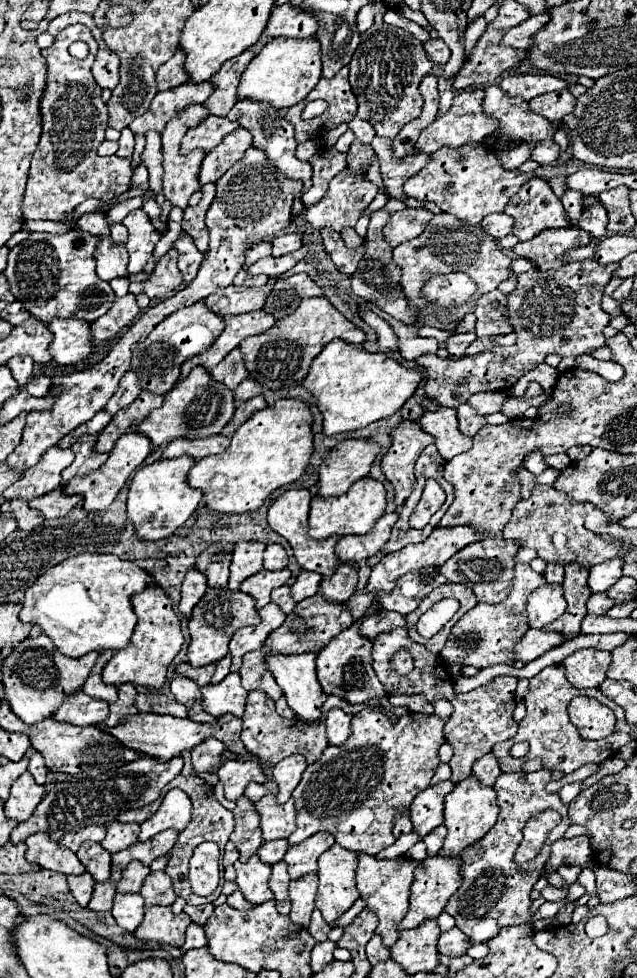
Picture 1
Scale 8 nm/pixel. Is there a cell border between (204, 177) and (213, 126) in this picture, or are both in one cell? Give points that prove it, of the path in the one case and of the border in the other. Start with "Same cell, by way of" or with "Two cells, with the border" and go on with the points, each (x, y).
Two cells, with the border (206, 153), (221, 145), (229, 134), (236, 132), (240, 127)

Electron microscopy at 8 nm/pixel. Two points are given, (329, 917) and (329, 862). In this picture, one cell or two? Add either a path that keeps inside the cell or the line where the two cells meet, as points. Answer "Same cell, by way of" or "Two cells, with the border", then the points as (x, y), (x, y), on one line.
Same cell, by way of (329, 915), (337, 893)

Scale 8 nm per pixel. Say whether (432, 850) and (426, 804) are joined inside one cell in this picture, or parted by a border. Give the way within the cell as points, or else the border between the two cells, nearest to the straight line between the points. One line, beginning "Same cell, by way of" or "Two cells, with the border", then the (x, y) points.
Two cells, with the border (422, 840), (425, 836), (428, 836), (433, 830), (435, 830), (435, 828), (444, 825)

